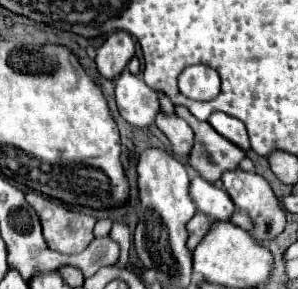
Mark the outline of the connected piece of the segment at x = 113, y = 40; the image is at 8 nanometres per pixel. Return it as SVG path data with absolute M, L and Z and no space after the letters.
M124 30L112 32L96 48L96 66L104 78L114 80L134 56L134 40Z

